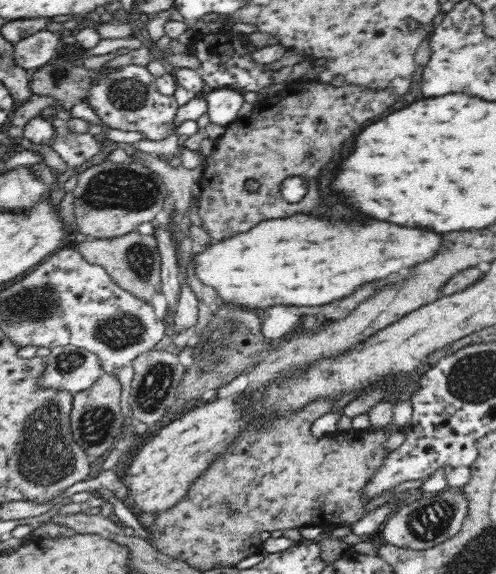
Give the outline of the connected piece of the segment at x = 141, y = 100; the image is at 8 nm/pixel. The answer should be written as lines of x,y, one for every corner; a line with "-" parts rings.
126,66
114,71
103,71
103,68
98,69
102,74
96,81
92,82
90,87
90,96
84,99
85,102
95,111
100,117
102,123
108,126
124,131
137,131
143,133
149,140
166,139
169,135
174,134
174,119
176,119
176,111
180,106
174,98
174,94
165,96
158,91
154,75
146,68
146,66

